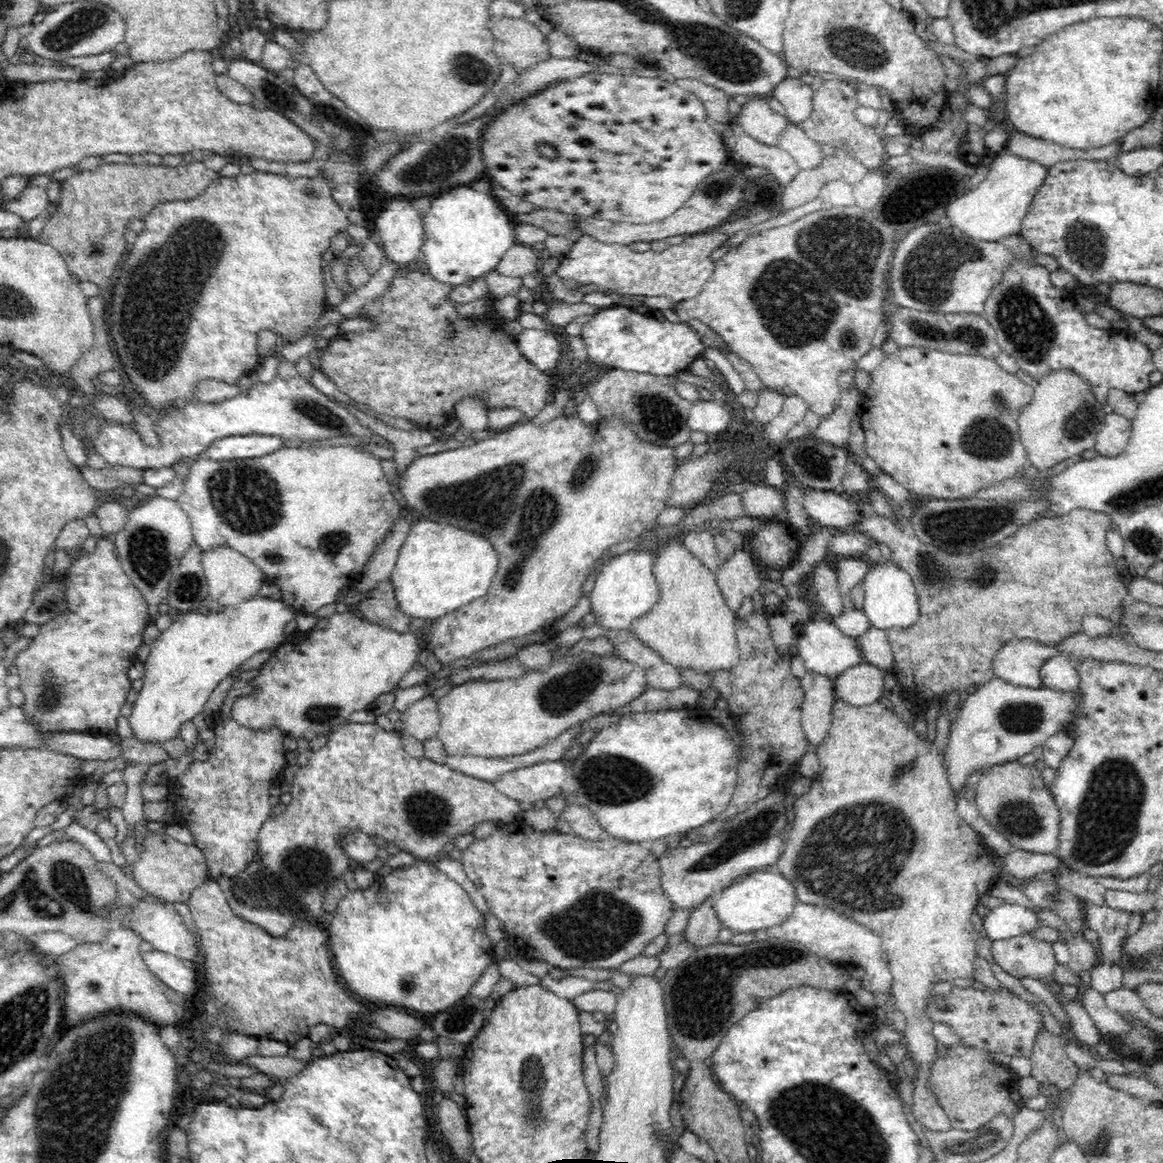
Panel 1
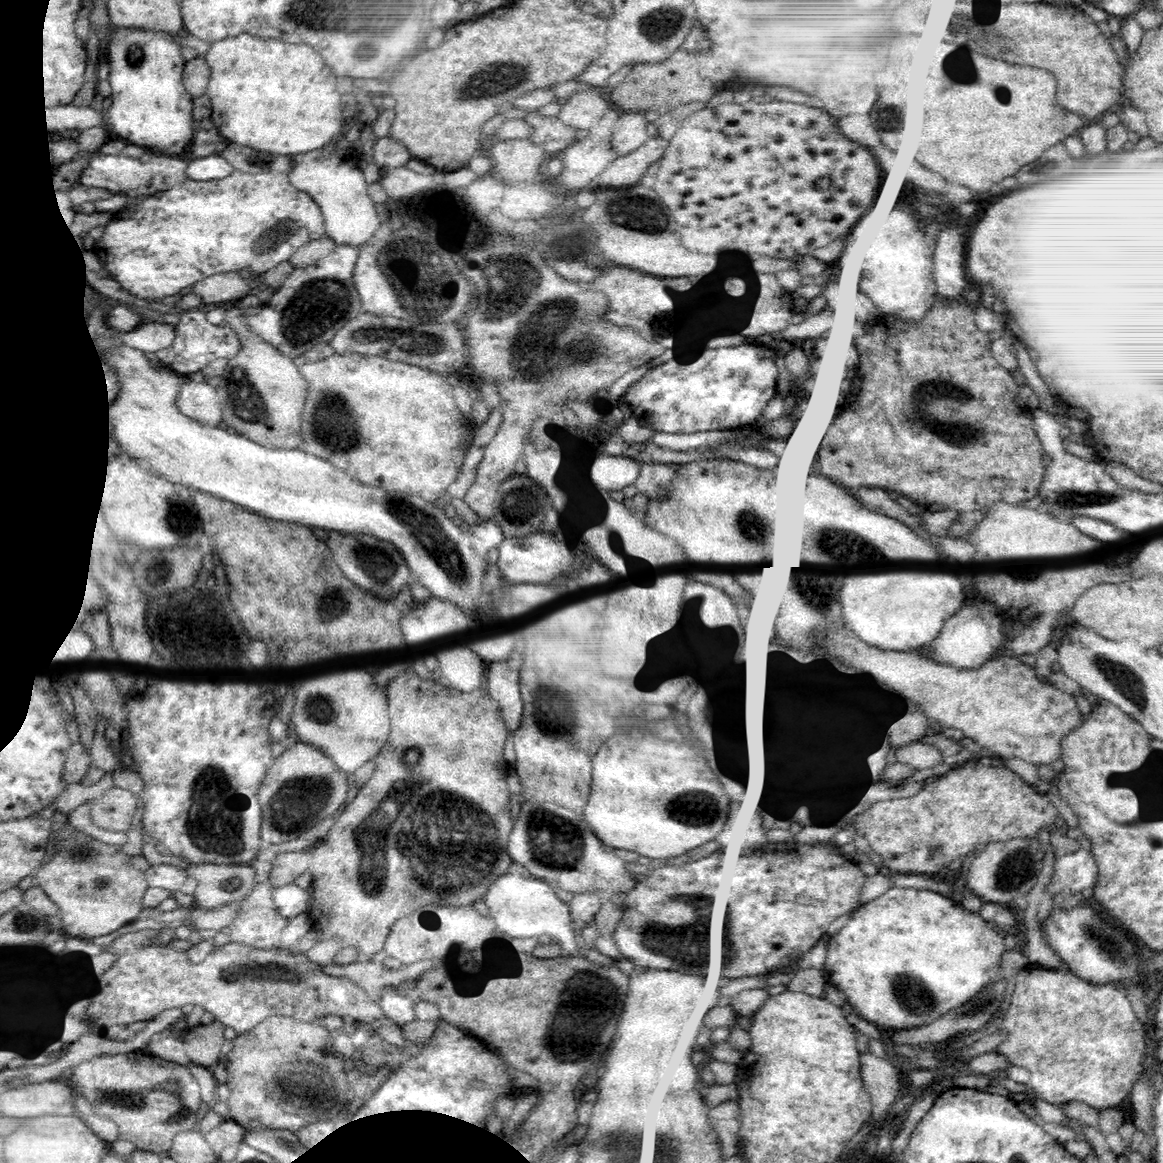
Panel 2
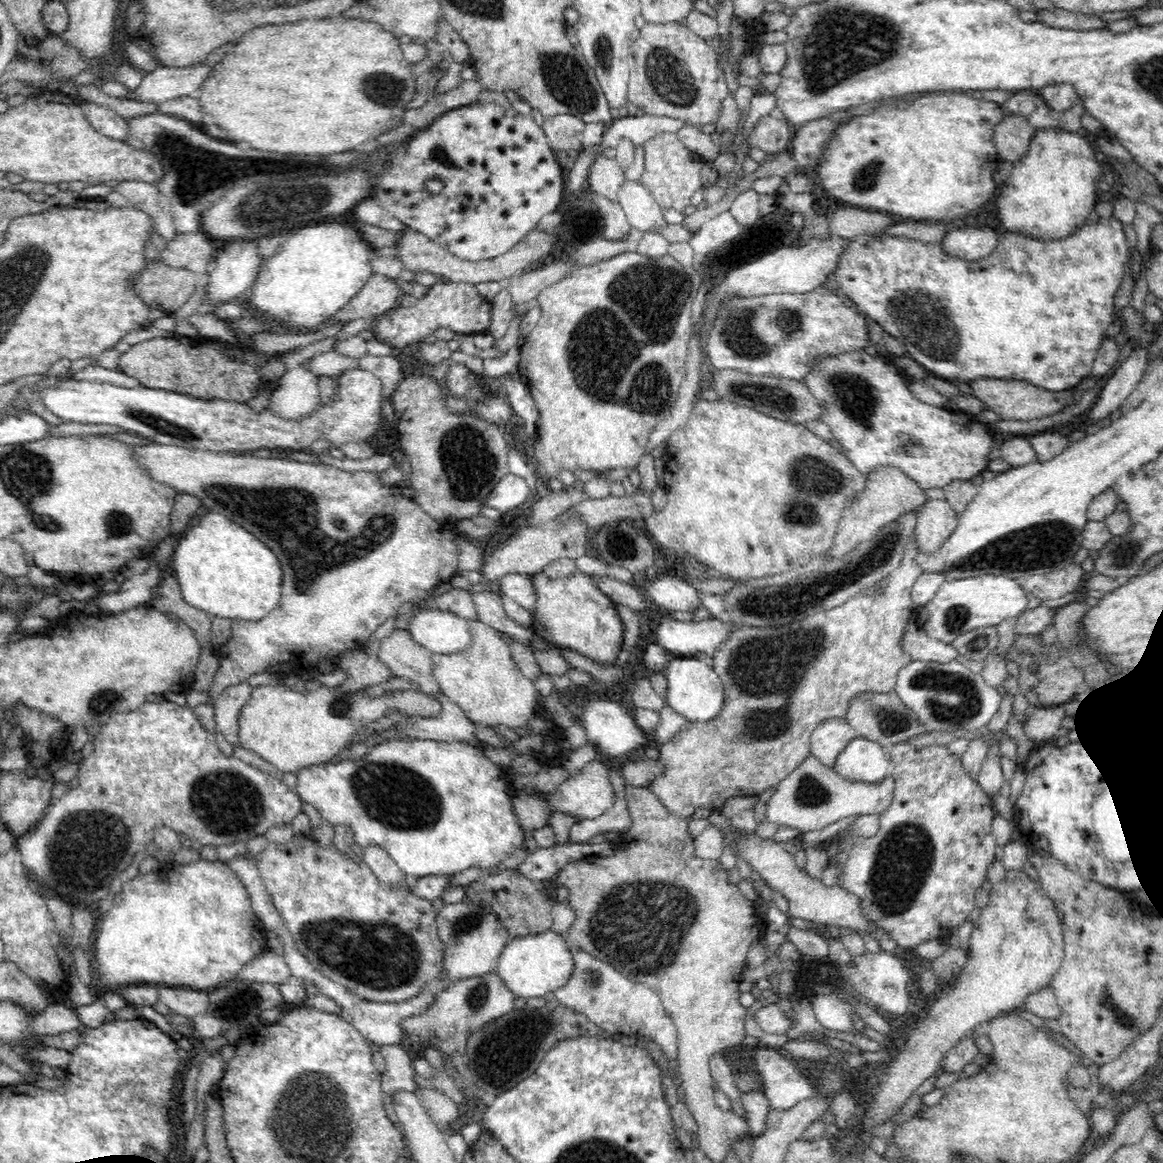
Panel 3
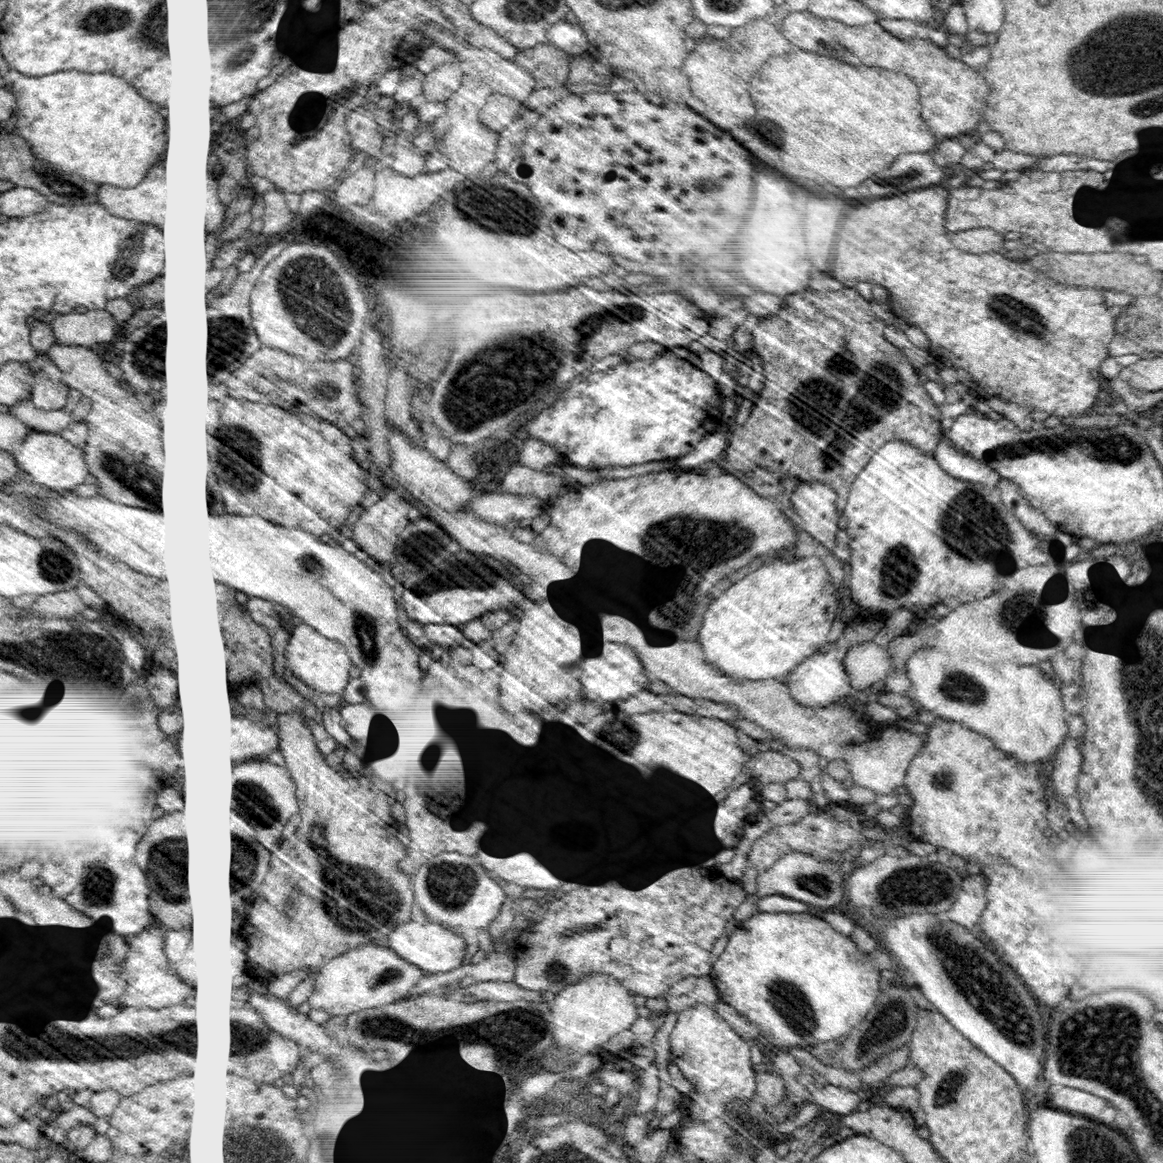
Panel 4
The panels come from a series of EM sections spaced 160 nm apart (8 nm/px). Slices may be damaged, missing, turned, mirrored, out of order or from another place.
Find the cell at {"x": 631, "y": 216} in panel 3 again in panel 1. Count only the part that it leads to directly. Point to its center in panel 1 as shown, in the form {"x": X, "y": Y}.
{"x": 808, "y": 154}

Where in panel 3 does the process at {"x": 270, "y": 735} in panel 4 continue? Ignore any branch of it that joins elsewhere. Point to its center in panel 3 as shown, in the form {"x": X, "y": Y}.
{"x": 828, "y": 740}

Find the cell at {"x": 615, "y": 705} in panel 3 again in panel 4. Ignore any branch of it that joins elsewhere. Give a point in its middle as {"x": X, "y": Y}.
{"x": 361, "y": 721}

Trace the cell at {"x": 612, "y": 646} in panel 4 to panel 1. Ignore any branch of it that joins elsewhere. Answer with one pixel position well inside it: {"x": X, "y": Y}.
{"x": 625, "y": 586}

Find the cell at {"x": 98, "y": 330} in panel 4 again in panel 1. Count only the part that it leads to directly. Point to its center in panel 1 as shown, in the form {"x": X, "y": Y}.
{"x": 1137, "y": 299}

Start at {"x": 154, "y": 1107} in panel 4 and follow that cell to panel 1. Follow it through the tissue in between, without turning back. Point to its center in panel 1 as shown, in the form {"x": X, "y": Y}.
{"x": 972, "y": 1087}

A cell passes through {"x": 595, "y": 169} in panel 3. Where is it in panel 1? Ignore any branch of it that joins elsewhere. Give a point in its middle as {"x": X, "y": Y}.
{"x": 758, "y": 119}

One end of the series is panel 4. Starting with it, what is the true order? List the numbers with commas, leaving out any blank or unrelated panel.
4, 2, 1, 3

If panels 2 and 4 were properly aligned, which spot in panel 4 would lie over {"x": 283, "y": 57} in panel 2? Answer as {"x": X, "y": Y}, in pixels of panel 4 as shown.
{"x": 100, "y": 105}

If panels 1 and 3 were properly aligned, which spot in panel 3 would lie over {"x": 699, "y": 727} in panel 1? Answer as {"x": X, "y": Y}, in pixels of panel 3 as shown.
{"x": 484, "y": 755}

